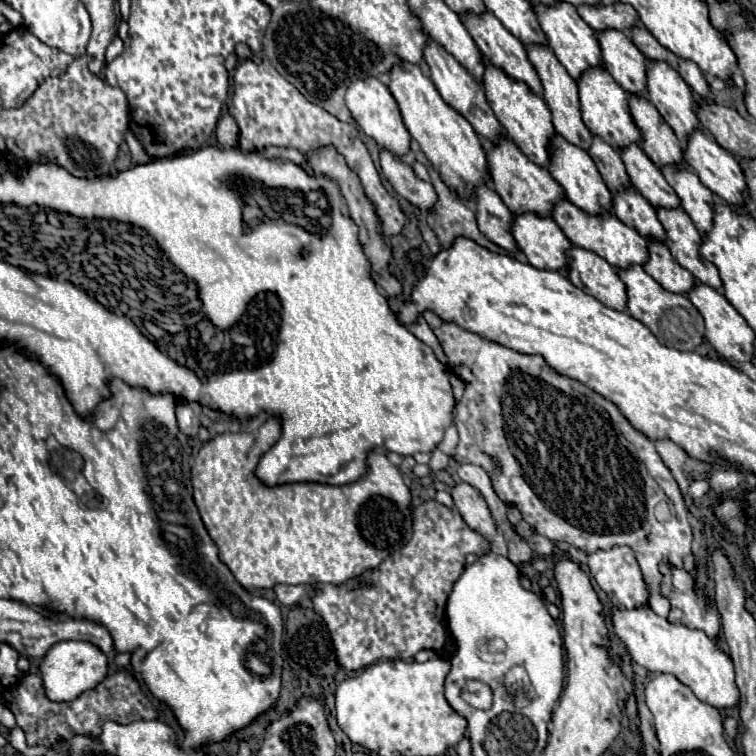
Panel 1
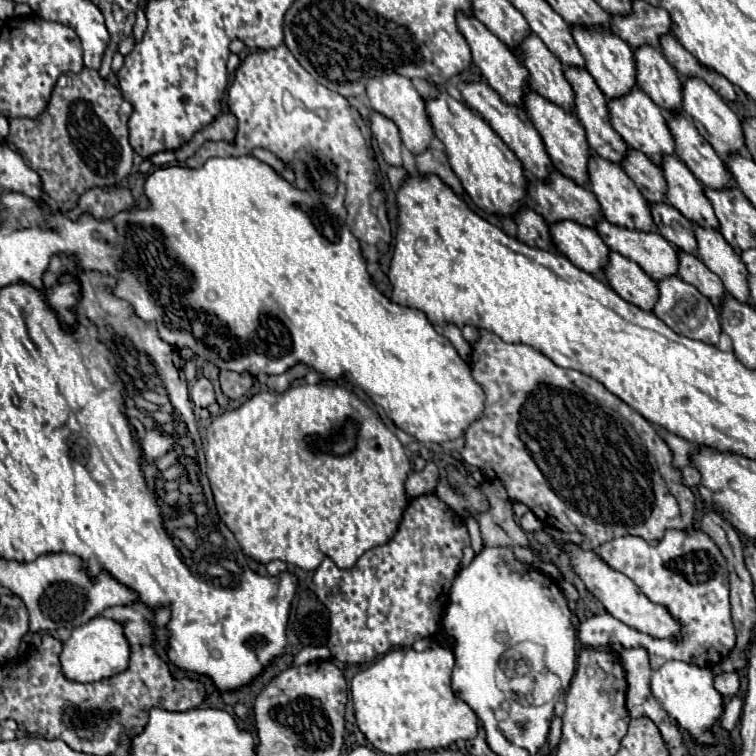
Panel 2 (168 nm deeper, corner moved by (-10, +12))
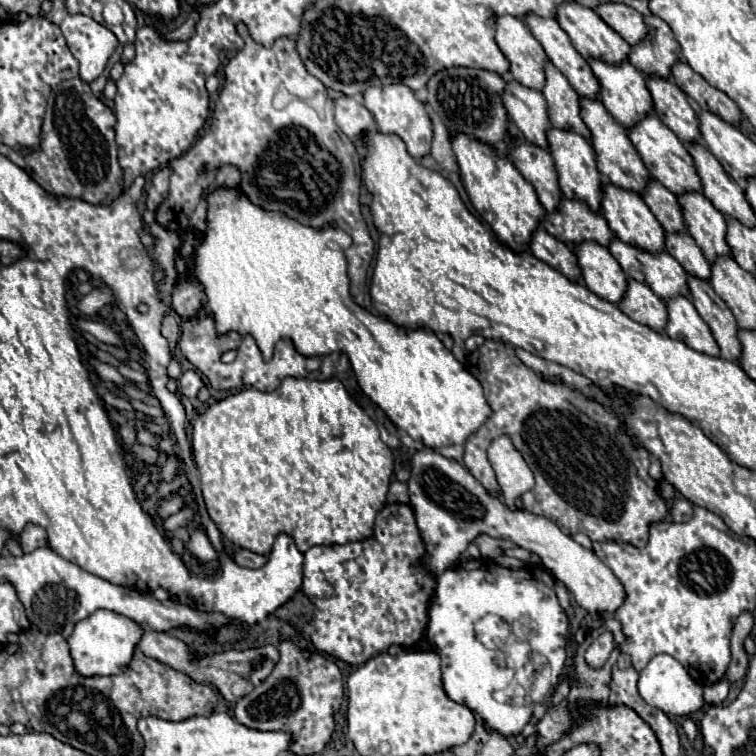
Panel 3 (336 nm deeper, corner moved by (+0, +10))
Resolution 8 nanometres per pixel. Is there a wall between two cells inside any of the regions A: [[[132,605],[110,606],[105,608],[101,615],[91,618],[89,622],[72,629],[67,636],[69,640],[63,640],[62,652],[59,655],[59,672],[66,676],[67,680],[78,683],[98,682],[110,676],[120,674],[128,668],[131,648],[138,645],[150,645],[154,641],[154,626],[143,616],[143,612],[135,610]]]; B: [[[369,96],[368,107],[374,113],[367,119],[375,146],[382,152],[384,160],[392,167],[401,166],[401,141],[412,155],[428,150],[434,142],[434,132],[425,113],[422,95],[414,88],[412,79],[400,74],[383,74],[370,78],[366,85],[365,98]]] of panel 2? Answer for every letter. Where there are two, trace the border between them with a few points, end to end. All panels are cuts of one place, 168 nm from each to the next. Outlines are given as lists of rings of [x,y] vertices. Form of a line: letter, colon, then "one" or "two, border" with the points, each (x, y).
A: two, border (99, 615), (114, 619), (122, 627), (124, 638), (131, 647)
B: two, border (374, 113), (381, 113), (388, 117), (396, 125), (399, 137), (402, 140)

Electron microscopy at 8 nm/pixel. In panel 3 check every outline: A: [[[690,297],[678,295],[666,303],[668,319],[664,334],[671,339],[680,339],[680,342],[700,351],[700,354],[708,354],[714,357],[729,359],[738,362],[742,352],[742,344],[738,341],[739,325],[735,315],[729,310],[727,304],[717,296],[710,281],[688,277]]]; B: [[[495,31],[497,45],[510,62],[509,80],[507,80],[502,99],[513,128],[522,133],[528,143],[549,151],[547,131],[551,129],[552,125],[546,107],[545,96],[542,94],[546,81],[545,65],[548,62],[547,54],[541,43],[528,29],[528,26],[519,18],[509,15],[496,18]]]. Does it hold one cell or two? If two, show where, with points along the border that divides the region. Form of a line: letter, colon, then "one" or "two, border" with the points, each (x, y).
A: two, border (690, 297), (689, 299), (698, 315), (712, 333), (718, 345), (720, 356)
B: two, border (509, 80), (518, 81), (522, 85), (527, 85), (541, 91)

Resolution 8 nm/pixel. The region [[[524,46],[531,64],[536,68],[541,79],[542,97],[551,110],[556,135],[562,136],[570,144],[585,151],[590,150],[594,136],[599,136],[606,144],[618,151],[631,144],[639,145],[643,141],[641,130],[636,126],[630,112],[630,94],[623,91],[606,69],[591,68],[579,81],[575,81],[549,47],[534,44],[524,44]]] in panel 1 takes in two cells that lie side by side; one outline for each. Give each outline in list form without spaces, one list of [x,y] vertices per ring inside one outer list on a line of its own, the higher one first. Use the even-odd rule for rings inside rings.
[[[524,44],[524,46],[527,49],[531,64],[536,68],[539,79],[541,79],[543,85],[542,97],[551,110],[556,135],[562,136],[567,142],[578,146],[581,150],[590,150],[594,134],[587,129],[583,122],[576,81],[567,73],[566,68],[562,67],[561,62],[557,60],[549,47],[534,44]]]
[[[591,68],[576,83],[583,122],[594,136],[599,136],[606,144],[618,151],[631,146],[631,144],[639,145],[643,141],[641,130],[636,126],[630,112],[630,94],[623,91],[623,88],[613,80],[613,77],[609,75],[609,72],[606,72],[606,69]]]

